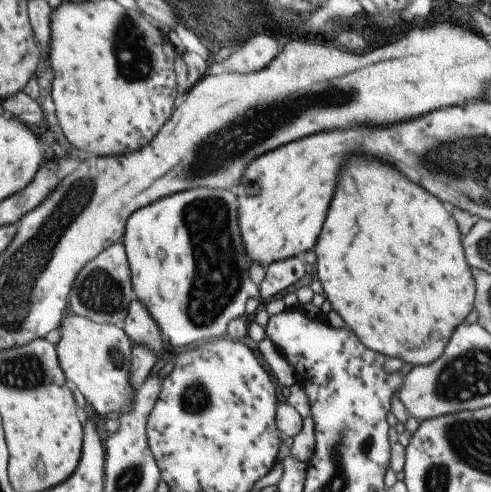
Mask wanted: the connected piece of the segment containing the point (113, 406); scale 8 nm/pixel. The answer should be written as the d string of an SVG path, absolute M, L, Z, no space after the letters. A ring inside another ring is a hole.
M69 311L62 324L56 348L66 377L83 394L87 407L96 416L118 413L123 416L136 405L137 389L132 387L134 342L123 326L98 323Z

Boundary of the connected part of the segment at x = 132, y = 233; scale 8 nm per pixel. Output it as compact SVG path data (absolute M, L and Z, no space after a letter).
M197 187L188 191L178 192L171 196L166 196L151 206L140 208L135 211L126 224L126 234L122 238L126 245L130 267L132 268L132 281L134 291L151 311L156 323L159 323L163 334L166 336L169 349L176 349L179 346L191 346L193 342L207 342L214 338L225 337L228 328L235 319L246 318L245 304L253 297L257 300L262 299L261 289L249 278L249 268L251 268L250 256L247 254L245 242L242 237L242 230L239 224L240 204L238 195L233 194L229 189L216 189L211 187Z

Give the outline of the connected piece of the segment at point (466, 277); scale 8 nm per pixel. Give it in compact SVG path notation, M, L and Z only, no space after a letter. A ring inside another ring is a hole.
M351 156L351 160L347 160L347 168L343 168L343 176L339 176L339 192L335 192L335 200L331 200L331 212L327 212L327 224L323 224L322 232L323 234L318 235L315 248L312 248L316 256L313 264L314 278L321 282L322 295L330 302L332 310L343 318L345 326L355 332L360 341L363 340L365 348L377 350L387 358L401 358L403 362L413 366L432 363L445 348L453 328L465 320L473 302L473 280L469 266L463 258L459 230L455 226L453 216L443 208L443 204L435 200L435 196L431 196L429 192L423 192L423 188L419 188L417 184L411 184L401 172L397 172L387 162L375 160L373 156Z

